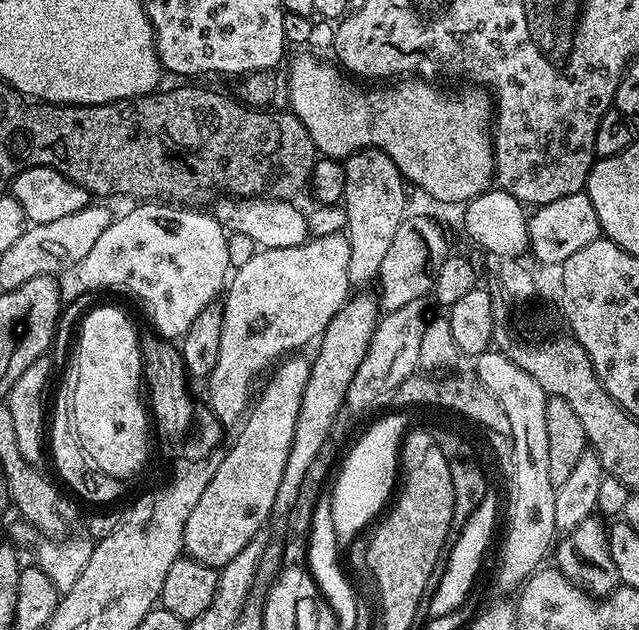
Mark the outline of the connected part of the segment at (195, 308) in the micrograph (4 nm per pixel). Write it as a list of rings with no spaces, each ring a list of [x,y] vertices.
[[[139,202],[134,205],[136,208],[132,212],[127,212],[123,217],[112,219],[111,225],[105,230],[105,234],[101,234],[101,238],[97,238],[97,243],[93,245],[93,250],[89,250],[89,254],[85,254],[85,258],[79,264],[77,275],[79,280],[84,284],[82,286],[87,290],[96,290],[95,288],[108,288],[111,292],[128,292],[131,296],[136,296],[143,303],[143,308],[147,311],[147,316],[151,319],[150,327],[154,329],[160,337],[166,338],[168,341],[175,342],[182,338],[196,321],[197,316],[212,307],[216,303],[215,295],[224,291],[225,285],[229,280],[229,273],[232,271],[229,262],[229,246],[227,245],[228,233],[219,225],[218,220],[210,211],[194,212],[191,206],[176,206],[171,202]]]

